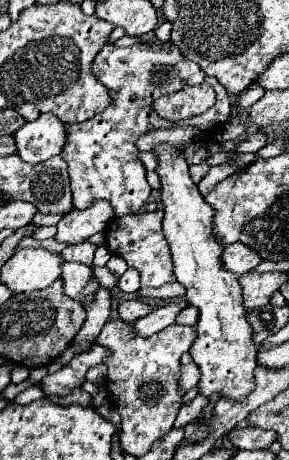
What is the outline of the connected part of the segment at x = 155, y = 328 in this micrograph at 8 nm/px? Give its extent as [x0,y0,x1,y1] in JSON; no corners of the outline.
[132,302,188,338]

